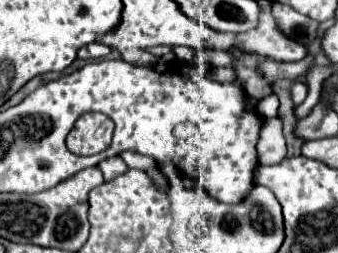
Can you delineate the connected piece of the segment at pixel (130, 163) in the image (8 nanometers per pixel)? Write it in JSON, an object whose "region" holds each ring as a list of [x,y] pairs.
{"region":[[[123,151],[123,153],[115,156],[121,156],[123,161],[127,163],[127,167],[135,167],[135,169],[145,171],[145,173],[147,173],[147,169],[151,169],[151,167],[157,167],[157,169],[159,169],[157,161],[153,161],[151,157],[141,155],[141,153],[135,153],[135,151]]]}

